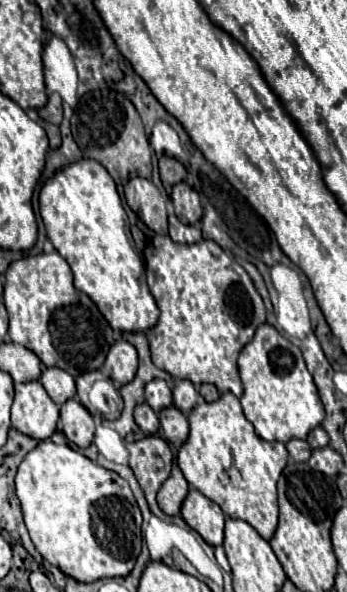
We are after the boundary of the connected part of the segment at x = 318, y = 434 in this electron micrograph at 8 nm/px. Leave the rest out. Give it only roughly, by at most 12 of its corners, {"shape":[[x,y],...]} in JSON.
{"shape":[[319,426],[309,434],[311,448],[329,444],[327,432]]}

